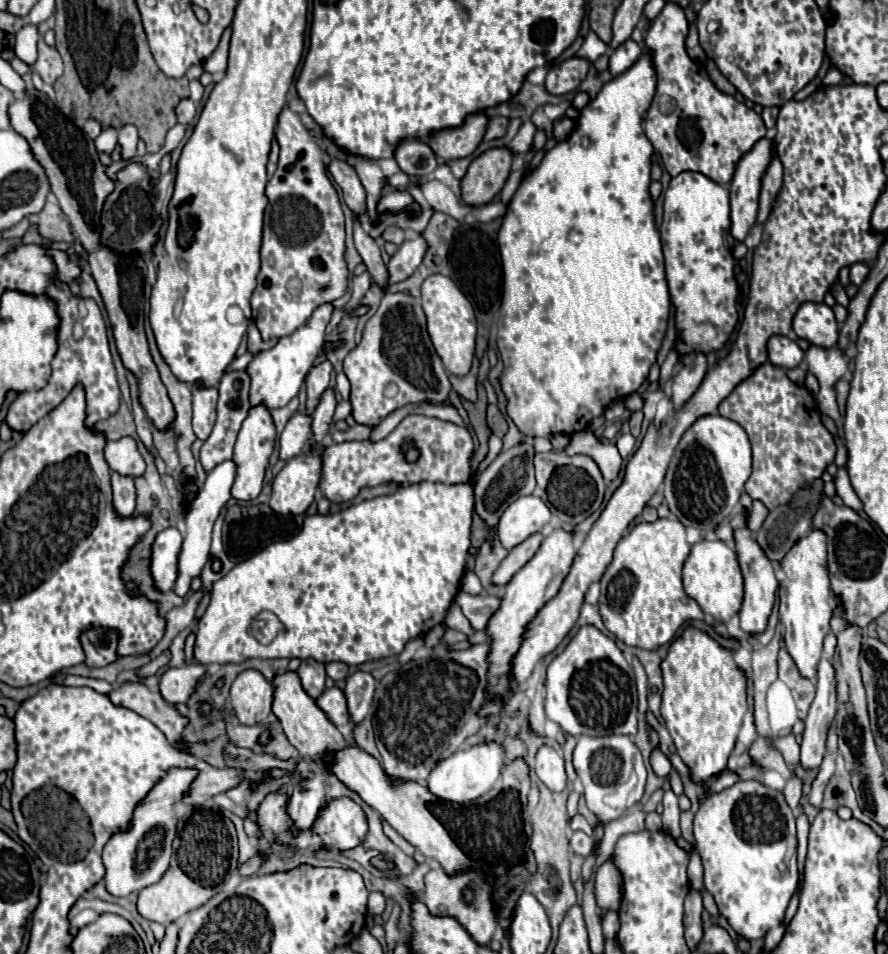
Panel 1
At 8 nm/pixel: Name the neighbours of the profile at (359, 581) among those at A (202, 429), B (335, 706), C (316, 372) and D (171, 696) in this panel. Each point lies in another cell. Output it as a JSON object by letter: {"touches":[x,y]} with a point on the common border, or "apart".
{"A":"apart","B":"apart","C":"apart","D":{"touches":[201,663]}}

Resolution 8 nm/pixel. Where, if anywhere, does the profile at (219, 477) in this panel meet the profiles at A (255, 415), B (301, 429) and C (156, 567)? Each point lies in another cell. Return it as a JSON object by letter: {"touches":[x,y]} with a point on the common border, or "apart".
{"A":{"touches":[234,476]},"B":"apart","C":{"touches":[176,564]}}

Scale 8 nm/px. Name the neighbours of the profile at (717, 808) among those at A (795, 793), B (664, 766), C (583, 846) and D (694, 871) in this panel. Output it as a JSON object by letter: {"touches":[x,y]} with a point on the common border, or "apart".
{"A":{"touches":[786,802]},"B":"apart","C":"apart","D":{"touches":[702,868]}}

